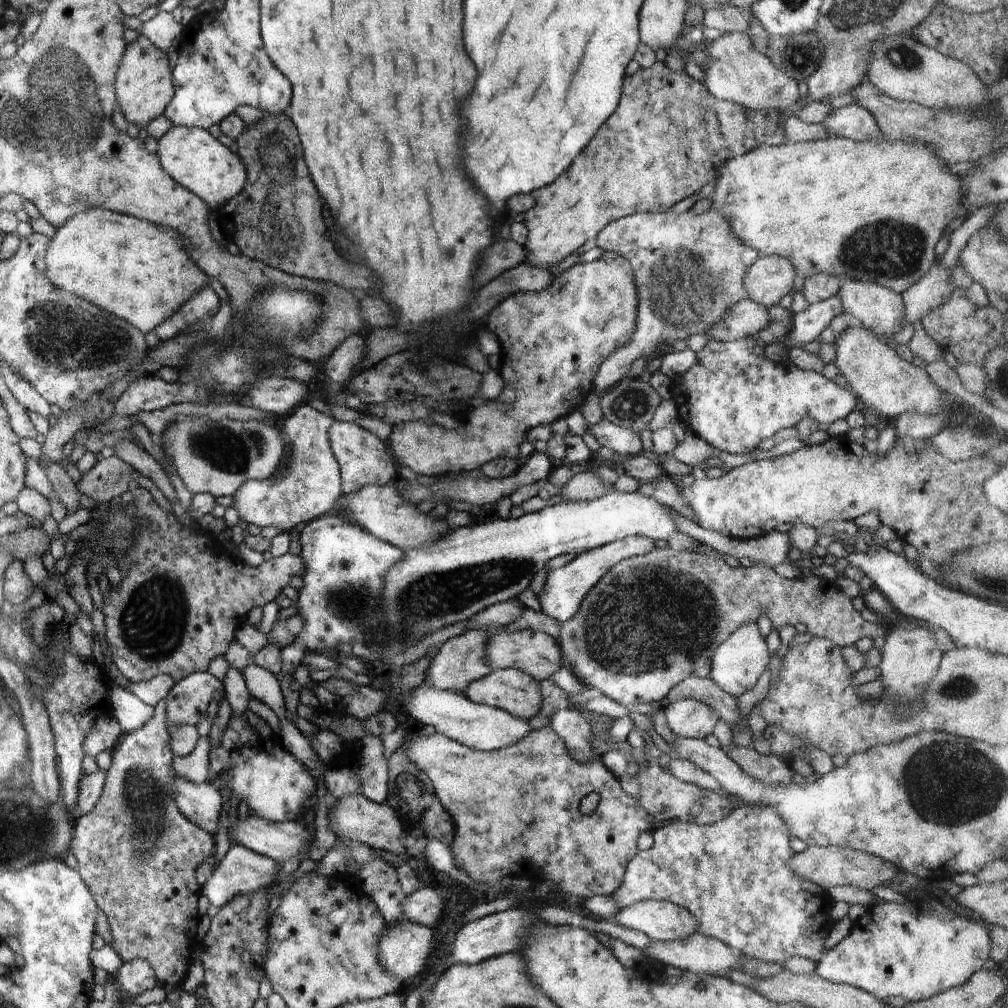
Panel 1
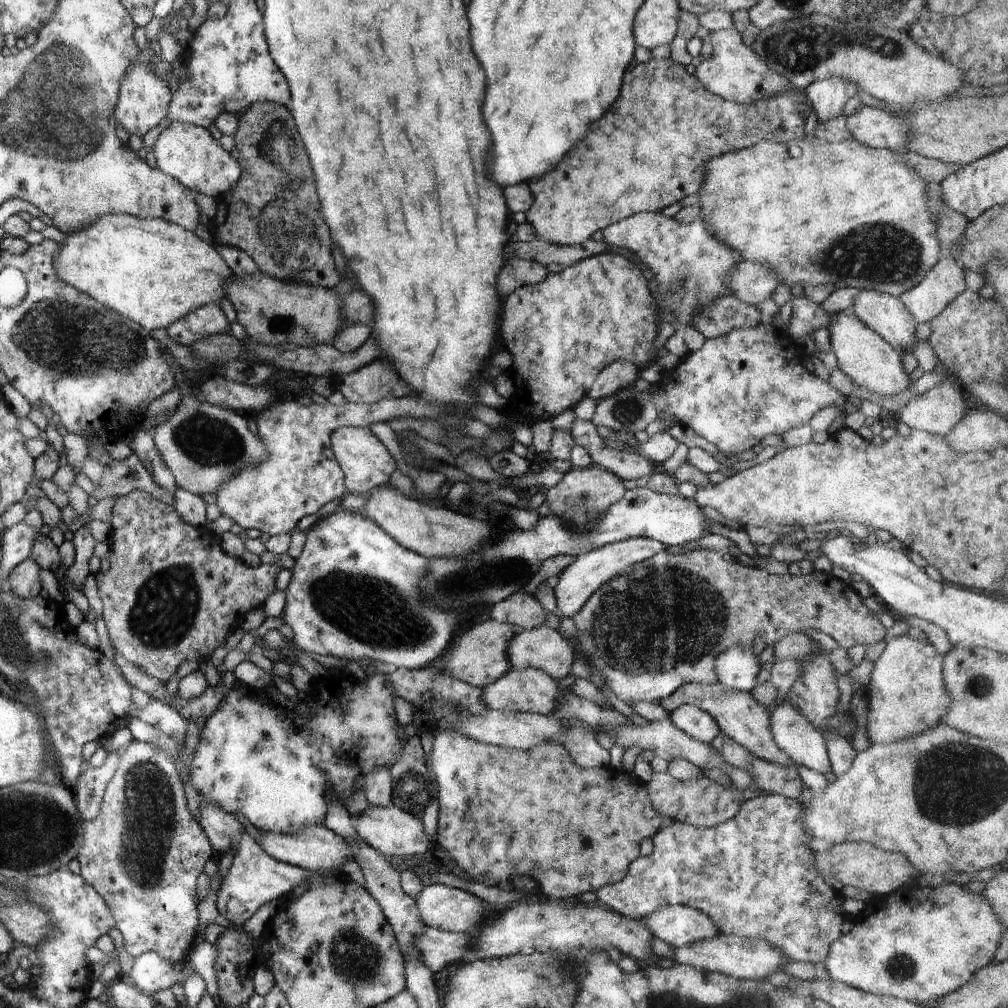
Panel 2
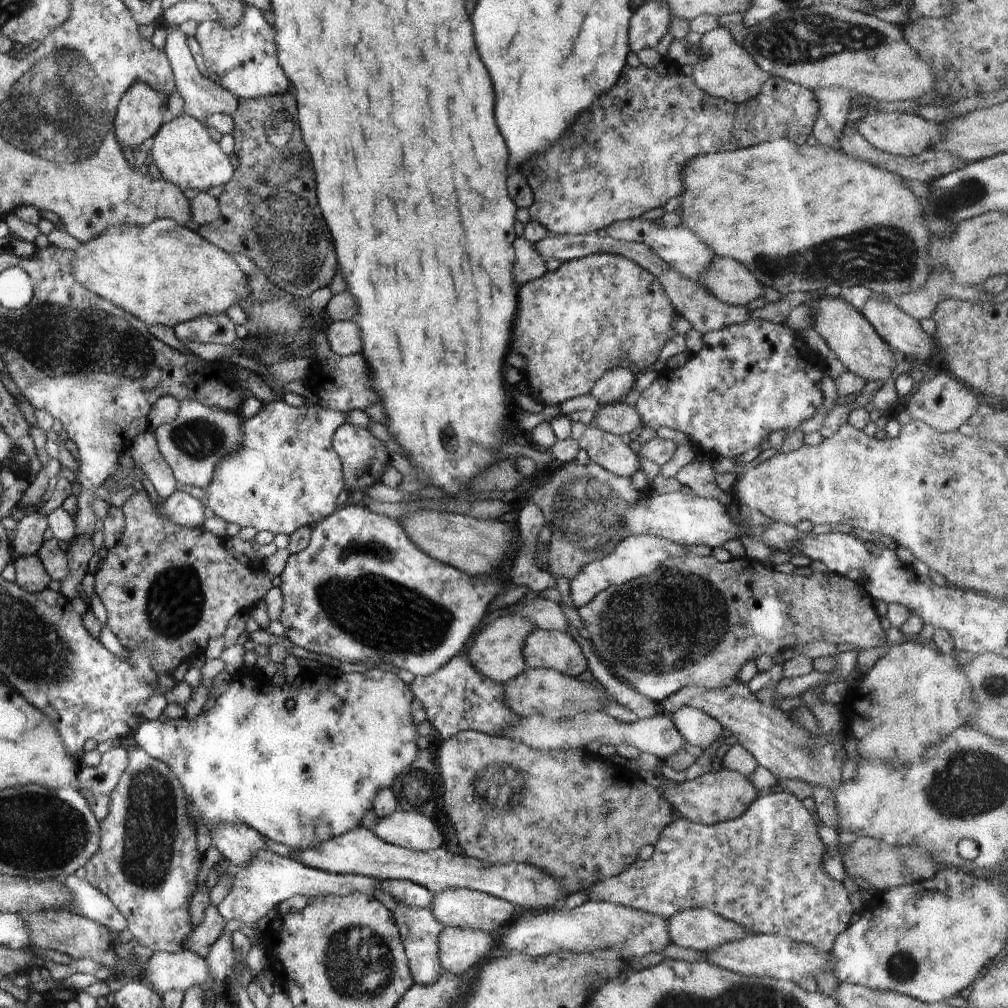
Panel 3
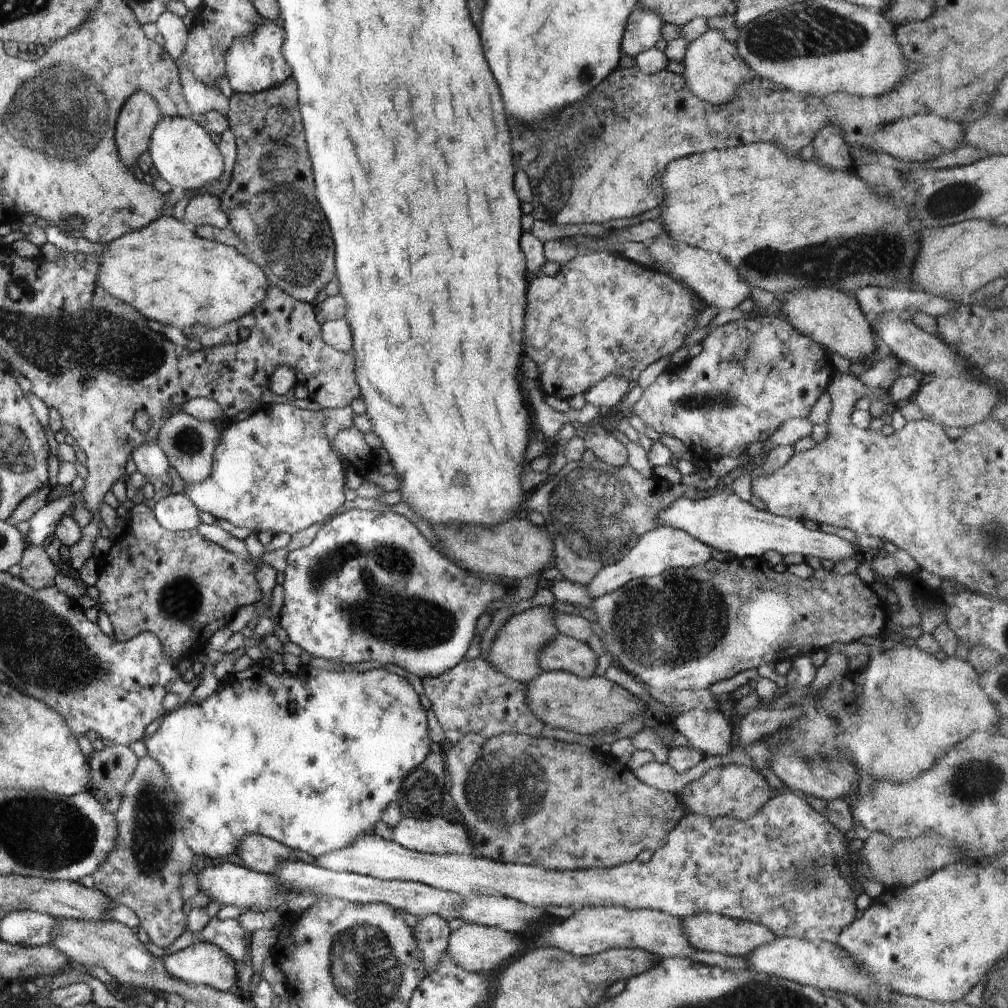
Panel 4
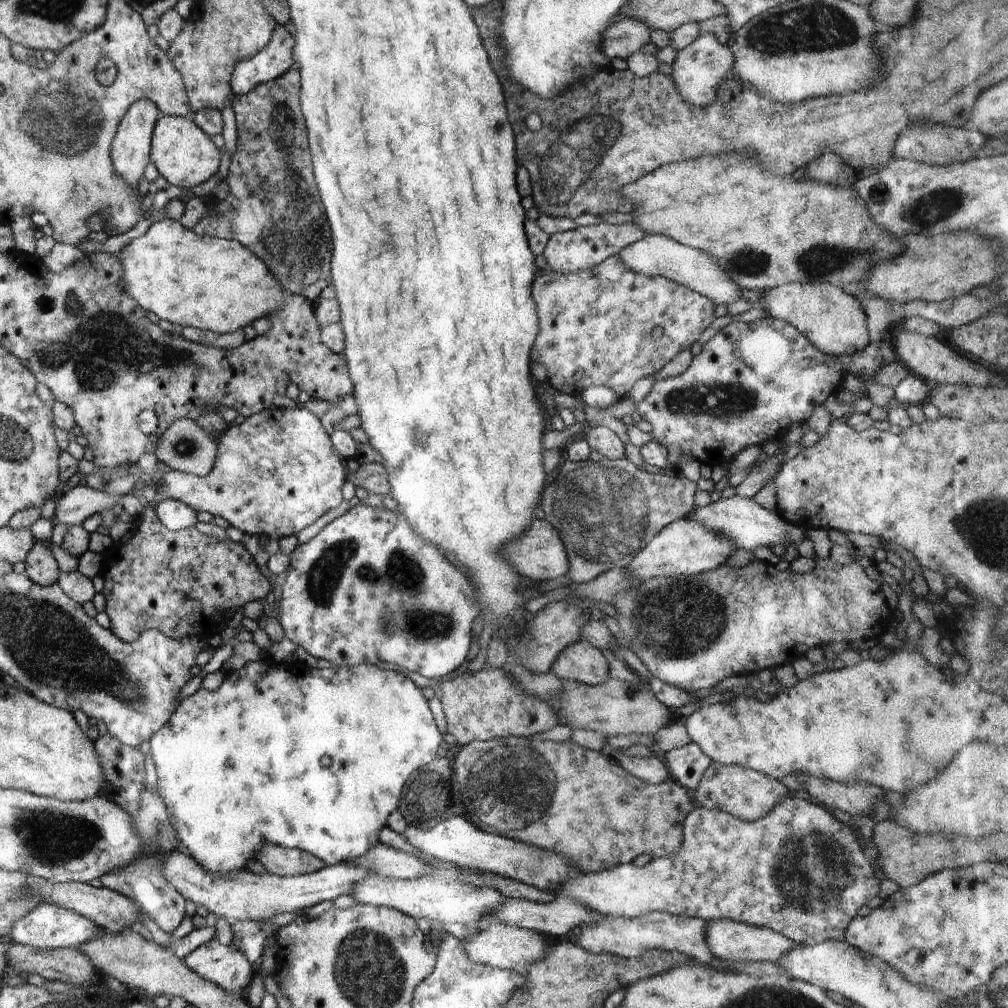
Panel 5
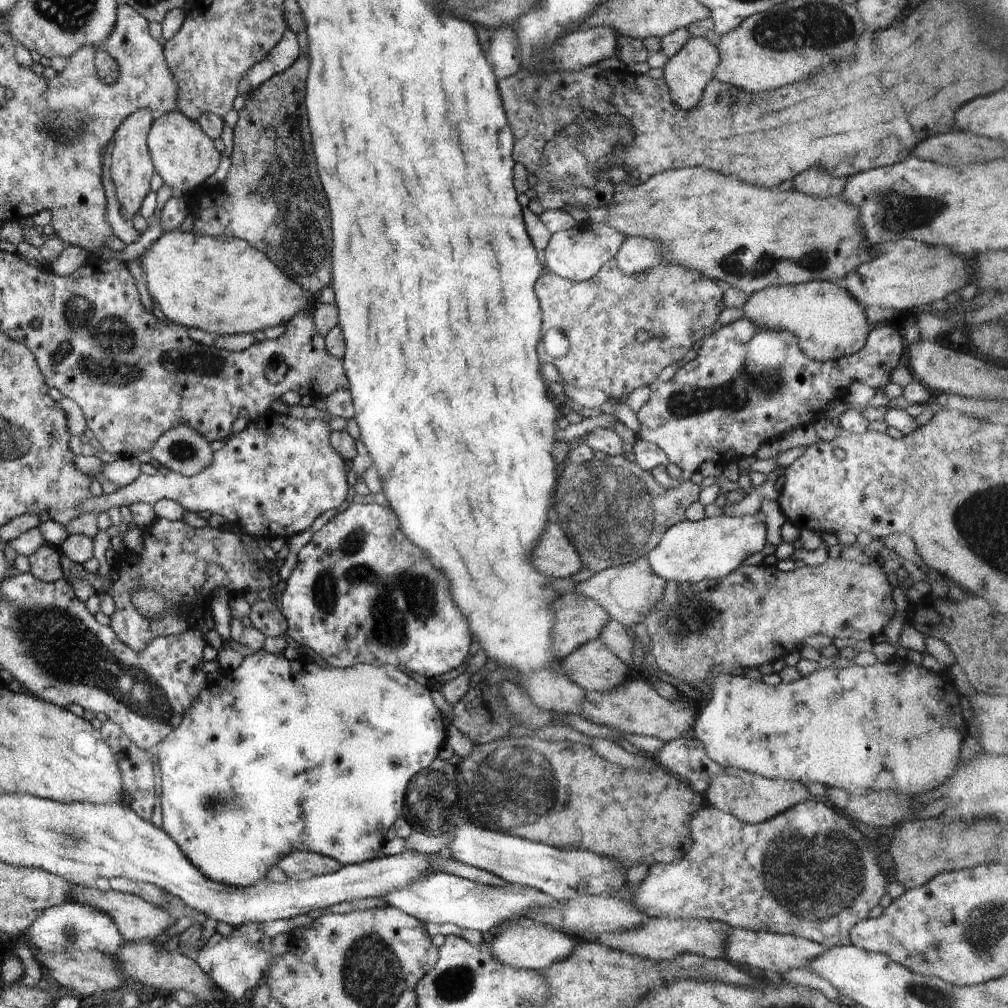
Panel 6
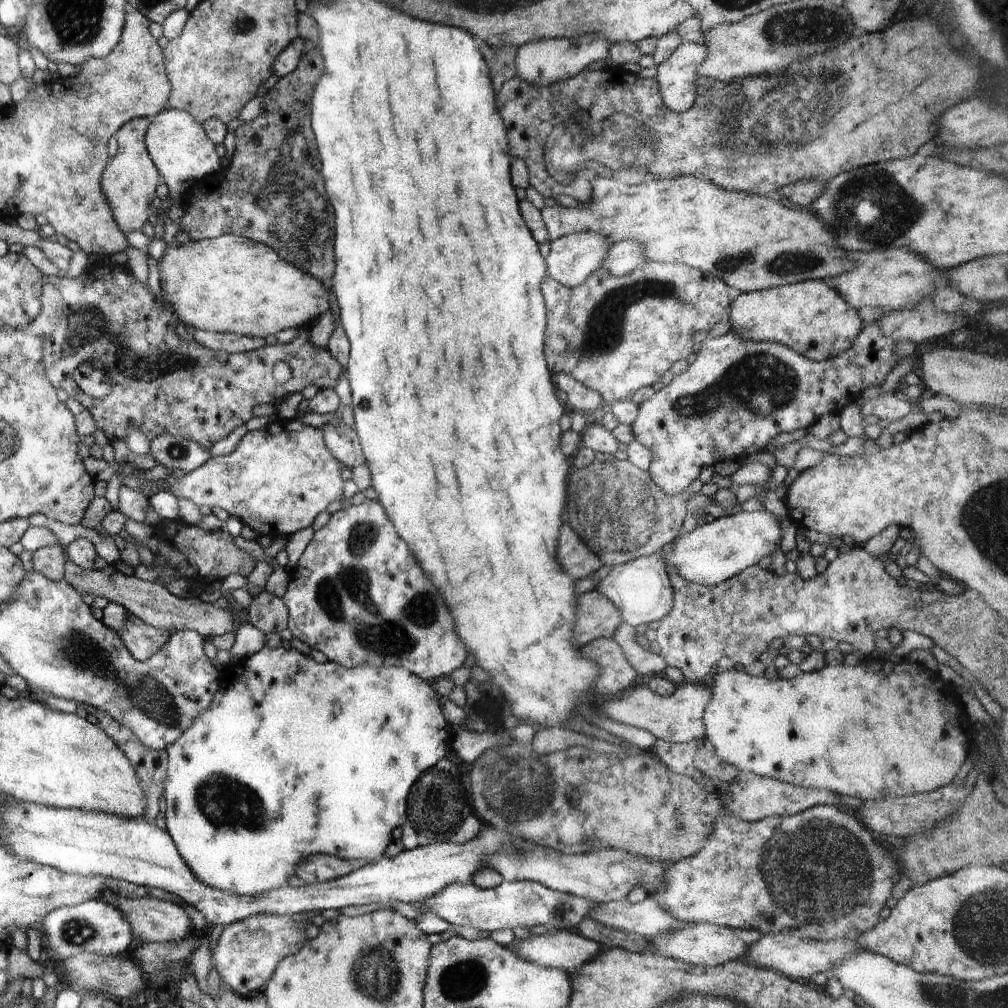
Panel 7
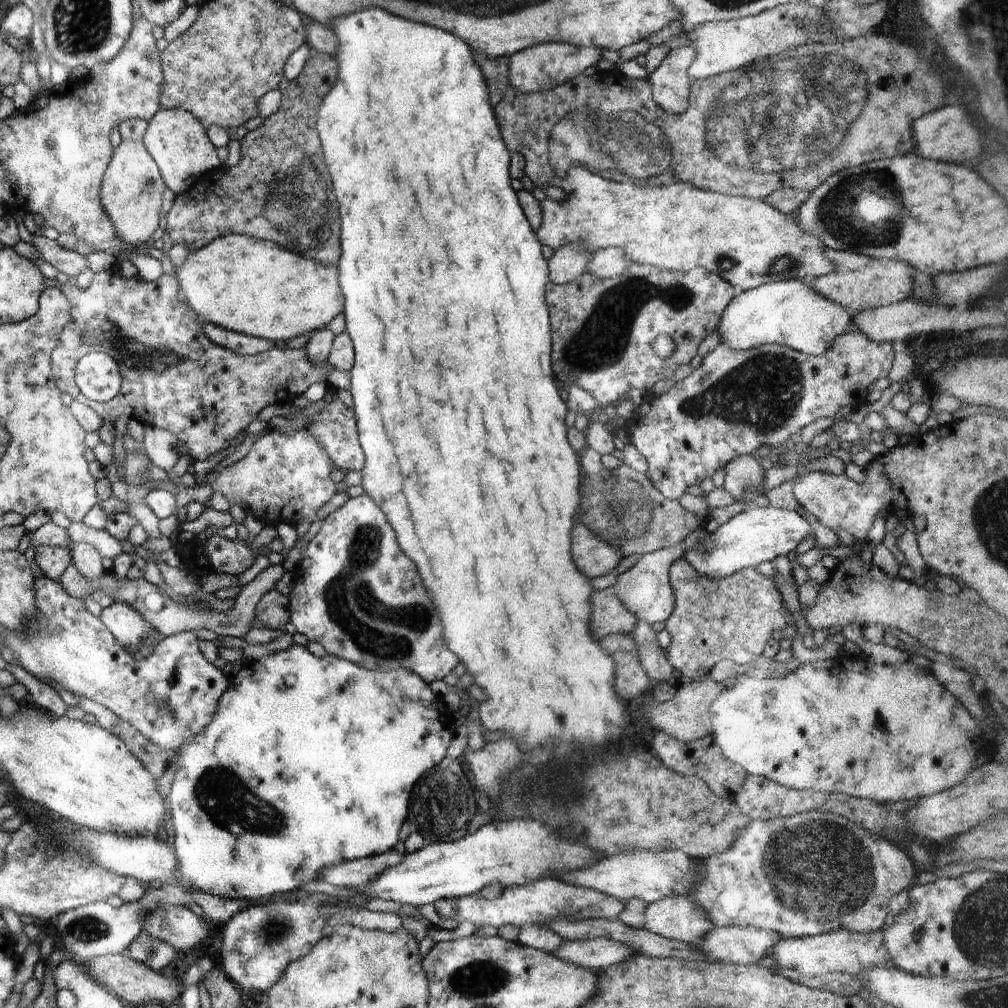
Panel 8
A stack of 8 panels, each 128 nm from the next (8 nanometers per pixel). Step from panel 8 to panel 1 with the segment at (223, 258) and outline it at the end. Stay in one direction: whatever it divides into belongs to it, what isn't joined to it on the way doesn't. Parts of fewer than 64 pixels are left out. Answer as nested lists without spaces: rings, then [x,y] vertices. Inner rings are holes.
[[[87,208],[72,216],[56,234],[47,250],[48,280],[66,292],[76,294],[130,324],[142,332],[150,332],[168,320],[168,316],[180,308],[198,290],[209,284],[209,276],[190,258],[186,250],[186,238],[176,230],[158,226],[146,220],[116,213],[108,209]]]

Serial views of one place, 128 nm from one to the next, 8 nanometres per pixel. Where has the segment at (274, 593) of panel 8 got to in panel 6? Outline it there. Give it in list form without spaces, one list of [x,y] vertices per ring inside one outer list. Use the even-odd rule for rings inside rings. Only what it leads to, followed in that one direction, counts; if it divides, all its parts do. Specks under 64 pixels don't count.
[[[277,598],[258,600],[250,608],[251,626],[262,632],[265,637],[285,636],[287,631],[286,618],[281,612]]]

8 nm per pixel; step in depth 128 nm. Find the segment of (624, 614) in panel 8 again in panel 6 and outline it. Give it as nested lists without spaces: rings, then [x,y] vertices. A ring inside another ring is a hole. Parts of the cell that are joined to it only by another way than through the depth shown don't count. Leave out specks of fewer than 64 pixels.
[[[574,592],[554,598],[554,604],[552,604],[550,610],[554,612],[552,653],[560,661],[588,641],[598,640],[602,634],[602,629],[610,620],[608,612],[596,600]]]

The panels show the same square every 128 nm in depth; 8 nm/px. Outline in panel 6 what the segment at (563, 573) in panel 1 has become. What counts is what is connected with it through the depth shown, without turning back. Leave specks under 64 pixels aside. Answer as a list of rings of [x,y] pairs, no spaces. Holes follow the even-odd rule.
[[[758,514],[740,517],[713,516],[698,521],[684,519],[668,528],[660,544],[648,552],[645,558],[652,572],[667,581],[695,583],[701,580],[718,580],[742,566],[752,554],[758,554],[766,546],[766,524]]]

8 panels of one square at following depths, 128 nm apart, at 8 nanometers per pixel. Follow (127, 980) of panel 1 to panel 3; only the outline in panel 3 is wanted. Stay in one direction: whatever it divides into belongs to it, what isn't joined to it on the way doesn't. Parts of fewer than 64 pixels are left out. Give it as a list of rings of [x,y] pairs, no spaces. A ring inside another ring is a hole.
[[[182,949],[180,952],[174,953],[154,951],[154,954],[147,960],[146,968],[141,970],[139,977],[160,995],[168,990],[181,990],[185,993],[194,986],[203,988],[205,991],[217,990],[204,957],[192,950]]]

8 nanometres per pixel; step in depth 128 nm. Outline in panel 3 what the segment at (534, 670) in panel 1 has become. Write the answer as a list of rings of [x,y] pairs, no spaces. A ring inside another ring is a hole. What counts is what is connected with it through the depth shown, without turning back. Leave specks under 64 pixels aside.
[[[534,627],[524,642],[527,668],[554,669],[570,677],[578,677],[588,669],[586,657],[573,633]]]

